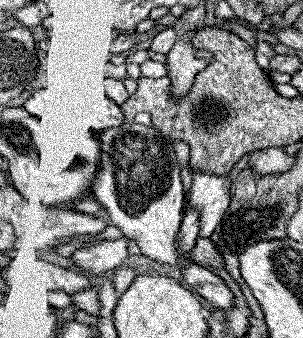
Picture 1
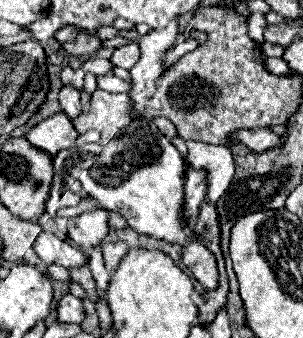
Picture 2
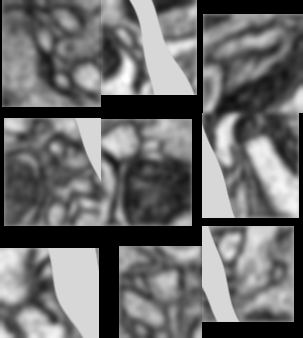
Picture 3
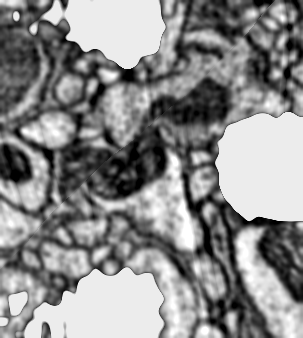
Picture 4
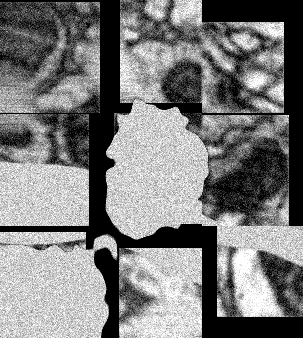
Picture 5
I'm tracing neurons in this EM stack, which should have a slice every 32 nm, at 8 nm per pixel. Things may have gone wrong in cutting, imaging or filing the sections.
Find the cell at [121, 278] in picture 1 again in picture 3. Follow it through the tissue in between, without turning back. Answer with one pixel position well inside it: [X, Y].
[195, 310]

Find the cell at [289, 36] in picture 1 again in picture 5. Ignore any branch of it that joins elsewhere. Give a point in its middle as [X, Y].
[245, 41]

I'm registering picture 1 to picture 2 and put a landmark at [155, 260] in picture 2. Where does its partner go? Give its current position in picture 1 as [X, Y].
[161, 279]

